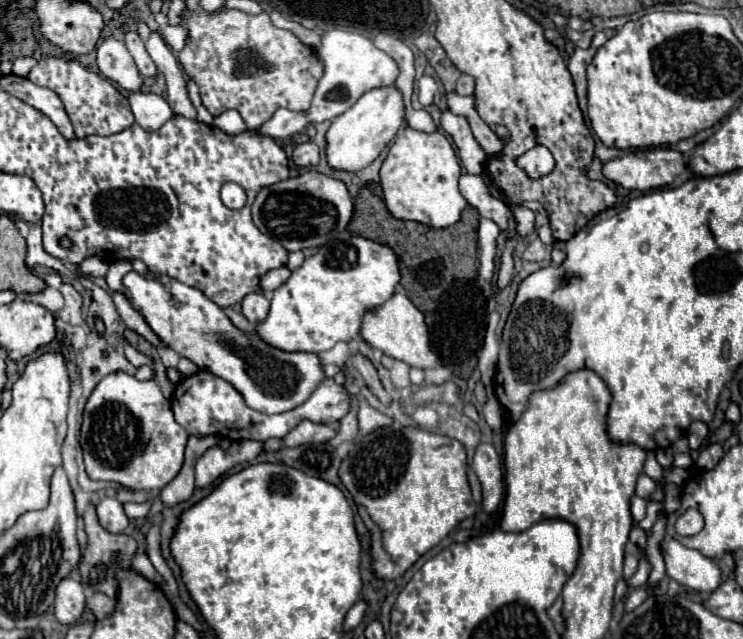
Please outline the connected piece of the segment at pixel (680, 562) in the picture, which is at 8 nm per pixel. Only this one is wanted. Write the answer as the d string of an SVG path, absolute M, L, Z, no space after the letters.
M663 540L663 558L667 564L667 576L677 580L679 584L695 590L711 594L721 582L721 572L713 560L703 556L697 550L691 550L677 540Z

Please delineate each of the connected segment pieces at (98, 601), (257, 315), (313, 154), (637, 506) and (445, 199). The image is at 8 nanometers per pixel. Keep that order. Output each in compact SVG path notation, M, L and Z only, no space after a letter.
M95 592L95 594L87 600L87 608L91 608L91 610L95 612L97 620L109 616L109 614L113 612L115 604L117 604L117 600L115 600L115 598L109 598L109 596L103 594L103 592Z
M249 294L245 296L245 300L241 302L243 306L243 316L249 320L249 322L263 322L265 316L269 314L269 306L271 302L263 296L263 294Z
M303 142L295 148L293 152L293 162L297 166L305 166L305 168L315 168L319 164L319 146L315 142Z
M633 496L633 498L631 498L631 514L633 514L635 524L645 518L645 504L647 504L647 500L643 500L643 498L639 498L639 496Z
M413 128L399 130L389 154L381 166L381 188L385 204L395 218L415 220L431 228L445 228L459 220L465 198L457 190L461 176L459 158L451 142L439 132L419 132Z

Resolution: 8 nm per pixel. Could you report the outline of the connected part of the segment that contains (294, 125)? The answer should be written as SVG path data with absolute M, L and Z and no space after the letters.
M327 30L321 36L321 46L317 48L317 56L323 62L323 76L317 84L315 98L307 112L293 112L291 110L277 110L269 122L261 126L261 134L273 138L290 138L293 134L301 132L305 126L331 120L351 108L361 94L369 88L389 86L397 78L397 64L385 52L375 48L372 36L361 36L357 32L347 30Z

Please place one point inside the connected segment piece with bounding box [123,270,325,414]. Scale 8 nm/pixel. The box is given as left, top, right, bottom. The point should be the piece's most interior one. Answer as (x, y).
(271, 381)

